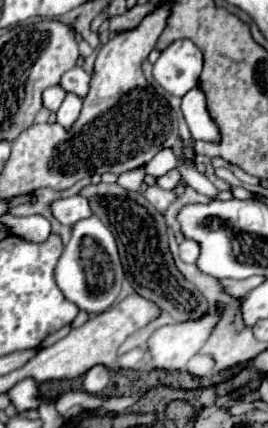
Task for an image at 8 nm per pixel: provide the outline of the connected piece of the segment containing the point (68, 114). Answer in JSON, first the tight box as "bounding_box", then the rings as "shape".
{"bounding_box":[57,94,83,130],"shape":[[[67,94],[67,98],[63,100],[61,108],[57,110],[57,124],[61,124],[65,130],[71,130],[73,128],[73,122],[81,114],[81,106],[83,106],[83,100],[79,96]]]}

